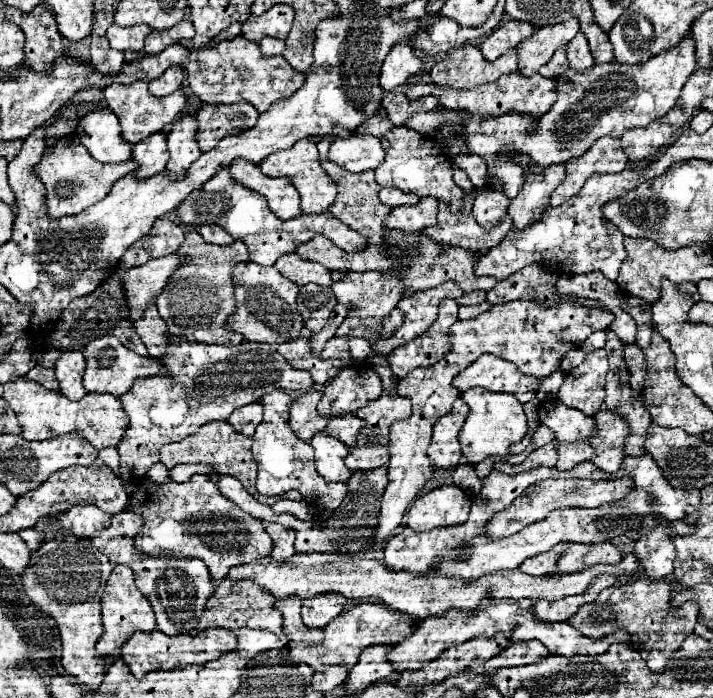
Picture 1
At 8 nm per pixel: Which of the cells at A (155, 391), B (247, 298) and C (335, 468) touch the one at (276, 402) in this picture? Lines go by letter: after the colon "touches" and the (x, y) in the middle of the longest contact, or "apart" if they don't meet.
A: touches (270, 392)
B: apart
C: touches (317, 469)

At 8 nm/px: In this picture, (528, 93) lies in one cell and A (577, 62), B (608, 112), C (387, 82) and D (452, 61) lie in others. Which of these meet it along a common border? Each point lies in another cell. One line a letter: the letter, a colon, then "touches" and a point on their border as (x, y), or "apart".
A: apart
B: touches (505, 113)
C: touches (411, 80)
D: touches (467, 88)

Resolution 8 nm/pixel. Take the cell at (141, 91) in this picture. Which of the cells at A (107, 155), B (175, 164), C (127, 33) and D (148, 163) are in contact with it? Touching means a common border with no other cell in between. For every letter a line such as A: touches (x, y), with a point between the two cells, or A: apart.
A: touches (119, 126)
B: touches (173, 121)
C: apart
D: touches (149, 136)

